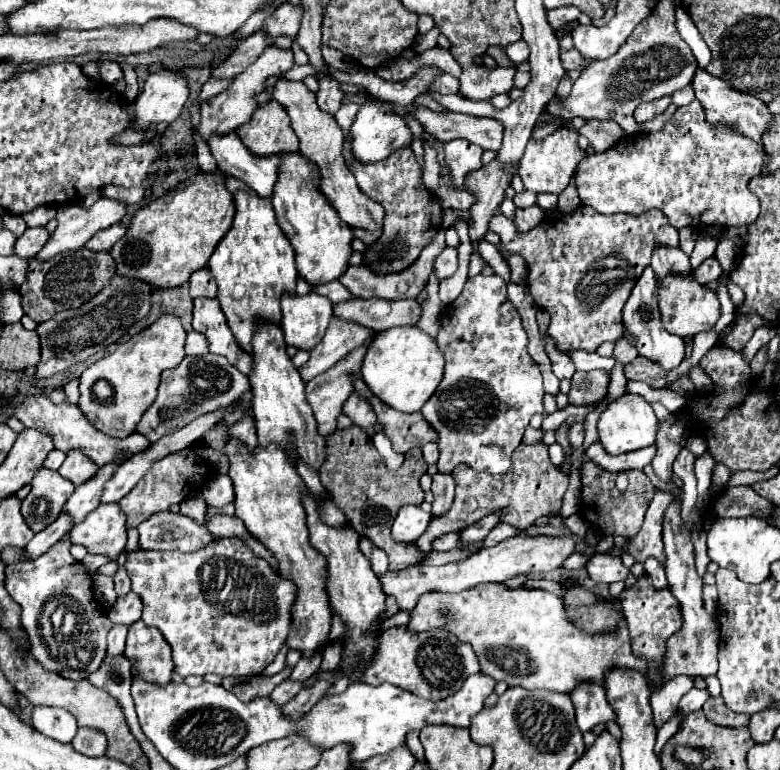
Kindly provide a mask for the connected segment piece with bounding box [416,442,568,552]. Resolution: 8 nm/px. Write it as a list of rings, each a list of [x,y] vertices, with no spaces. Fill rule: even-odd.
[[[536,442],[532,446],[520,444],[514,452],[512,466],[506,474],[484,474],[476,472],[466,464],[460,464],[452,472],[456,480],[456,498],[452,510],[440,518],[432,518],[428,530],[418,538],[416,546],[420,550],[430,550],[432,540],[448,532],[460,532],[466,526],[478,522],[480,518],[498,512],[500,522],[506,522],[518,530],[534,526],[540,516],[556,512],[562,506],[562,496],[568,488],[568,476],[550,462],[548,446],[544,442]]]

